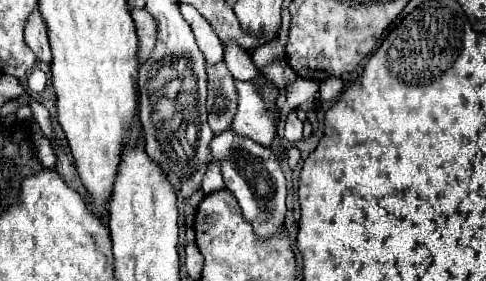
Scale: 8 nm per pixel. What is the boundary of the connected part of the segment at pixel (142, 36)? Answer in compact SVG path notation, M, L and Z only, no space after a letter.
M132 9L132 17L136 23L136 33L138 33L138 61L142 63L150 55L150 49L154 49L156 25L152 15L146 9Z

